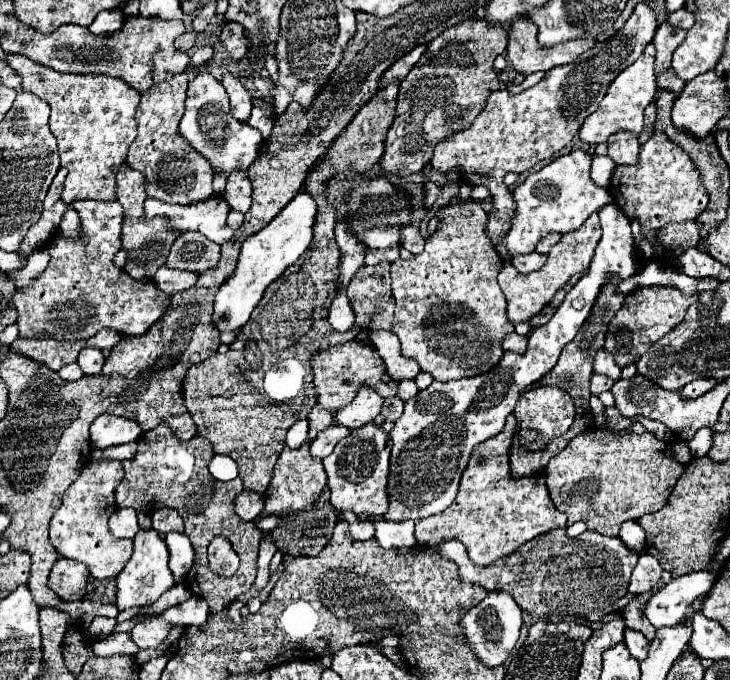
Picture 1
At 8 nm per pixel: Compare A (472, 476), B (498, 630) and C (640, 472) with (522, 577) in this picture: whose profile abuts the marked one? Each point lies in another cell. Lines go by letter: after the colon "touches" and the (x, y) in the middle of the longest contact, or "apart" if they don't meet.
A: touches (500, 557)
B: touches (509, 595)
C: touches (602, 533)

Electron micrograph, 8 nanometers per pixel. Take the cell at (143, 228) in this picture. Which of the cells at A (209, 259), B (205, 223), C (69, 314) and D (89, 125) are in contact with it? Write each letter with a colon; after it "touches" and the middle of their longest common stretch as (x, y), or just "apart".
A: touches (170, 248)
B: touches (167, 222)
C: touches (133, 277)
D: apart

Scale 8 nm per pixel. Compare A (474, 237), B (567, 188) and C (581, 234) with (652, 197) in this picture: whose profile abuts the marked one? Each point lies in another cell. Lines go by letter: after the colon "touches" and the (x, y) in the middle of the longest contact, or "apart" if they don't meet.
A: apart
B: touches (610, 194)
C: apart

